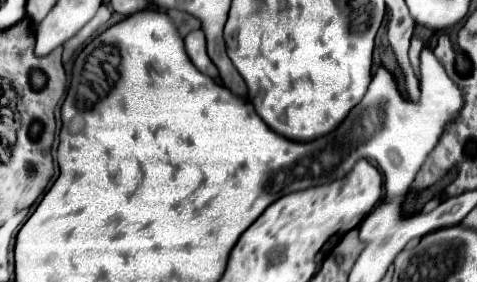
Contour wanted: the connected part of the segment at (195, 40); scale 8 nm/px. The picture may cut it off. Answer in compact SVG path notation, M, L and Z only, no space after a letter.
M201 29L197 31L191 31L189 35L185 35L185 51L191 59L191 63L205 75L209 75L211 79L217 79L219 73L217 73L217 67L209 61L209 55L207 55L207 49L205 49L205 37L201 33Z

